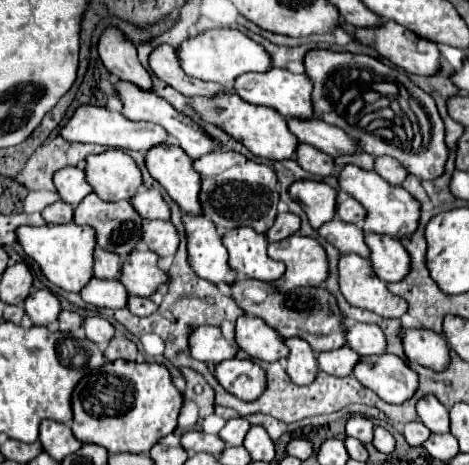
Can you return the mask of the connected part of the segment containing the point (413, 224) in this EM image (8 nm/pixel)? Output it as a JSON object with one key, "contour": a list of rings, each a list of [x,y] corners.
{"contour":[[[348,164],[342,168],[342,172],[338,174],[338,184],[344,192],[352,194],[362,206],[366,206],[366,212],[368,212],[364,222],[366,232],[386,234],[392,238],[406,238],[416,232],[420,222],[420,202],[402,186],[392,186],[376,172],[366,172],[362,168],[356,168],[354,164]]]}

